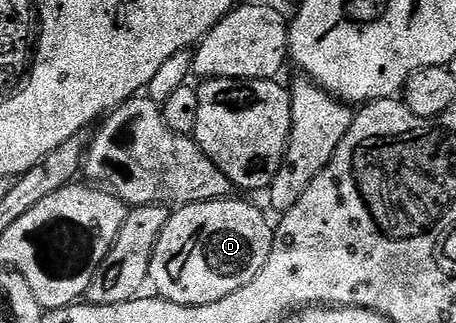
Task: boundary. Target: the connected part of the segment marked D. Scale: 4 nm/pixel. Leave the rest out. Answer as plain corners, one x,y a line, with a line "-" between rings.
238,198
186,204
172,211
166,229
162,229
162,237
158,237
150,265
150,283
153,288
156,286
155,294
159,298
187,307
210,305
222,301
222,297
230,297
230,293
250,285
258,277
262,265
266,265
266,257
270,257
274,227
254,204
243,203

